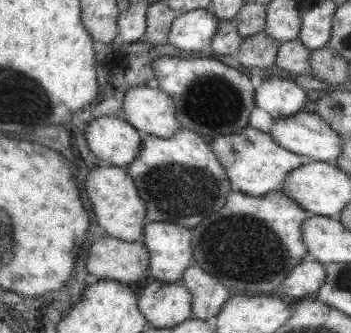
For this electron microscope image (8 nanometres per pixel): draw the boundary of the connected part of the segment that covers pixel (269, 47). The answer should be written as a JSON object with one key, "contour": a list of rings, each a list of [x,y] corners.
{"contour":[[[264,31],[244,36],[235,53],[236,61],[248,67],[272,67],[275,65],[276,52],[279,42]]]}

